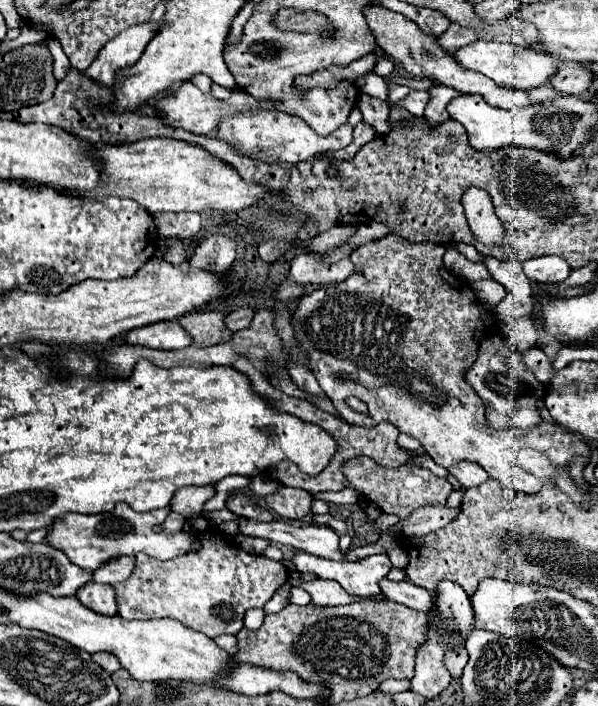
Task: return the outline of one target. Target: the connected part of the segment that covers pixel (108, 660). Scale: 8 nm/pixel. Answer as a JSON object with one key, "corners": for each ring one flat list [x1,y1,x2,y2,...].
{"corners":[[96,652,96,654,92,654,92,660,94,660,96,664,100,664,100,666,102,666,104,670,108,670,108,672,120,670,118,658,116,658,114,654,110,654,110,652]]}

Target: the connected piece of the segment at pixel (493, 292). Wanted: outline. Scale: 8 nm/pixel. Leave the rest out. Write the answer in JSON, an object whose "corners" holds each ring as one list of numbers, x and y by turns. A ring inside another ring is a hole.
{"corners":[[478,280,478,282,476,282,476,296,478,296,482,302,498,304,498,302,506,296,506,290,504,290,504,286,500,286,496,280]]}

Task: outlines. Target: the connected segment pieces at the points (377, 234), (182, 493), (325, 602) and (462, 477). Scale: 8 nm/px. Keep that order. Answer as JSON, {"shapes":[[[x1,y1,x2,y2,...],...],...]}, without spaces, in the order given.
{"shapes":[[[370,222,370,224,358,226,358,232,356,232,356,236,352,238,352,244,356,244,356,246,368,244,368,242,372,242,372,240,384,238,386,234,388,234,388,226,382,226,380,222]],[[186,486,176,490,170,500,170,508,184,518,196,518,202,514,202,506,208,498,214,496,214,486]],[[294,572,290,576,290,584,292,586,302,586,304,590,308,590,308,594,312,596,312,602,318,604,318,606,346,606,346,604,352,604,352,602,358,602,358,600,386,600,384,594,378,594,378,596,372,596,372,598,354,598,352,594,344,592,338,582,332,582,332,580,312,580,312,582,304,582,300,580,300,576]],[[466,460,454,464,452,468,448,468,448,472,452,476,456,476,458,482,464,488,474,488,474,486,478,486,478,484,482,484,482,482,488,480,488,474,484,474,484,468,476,466,474,462,466,462]]]}

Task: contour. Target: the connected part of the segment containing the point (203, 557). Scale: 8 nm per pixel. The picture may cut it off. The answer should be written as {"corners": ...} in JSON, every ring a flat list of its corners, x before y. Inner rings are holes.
{"corners":[[204,532,202,548,192,554,178,556,174,560,156,560,148,554,136,554,136,566,128,580,116,584,116,600,118,612,126,620,152,620,152,618,174,618,184,622,188,628,196,628,204,632,208,638,216,638,222,634,238,634,242,630,242,618,248,608,264,606,272,594,288,580,288,572,282,562,268,560,260,554,244,552,240,546,232,544,220,532]]}

